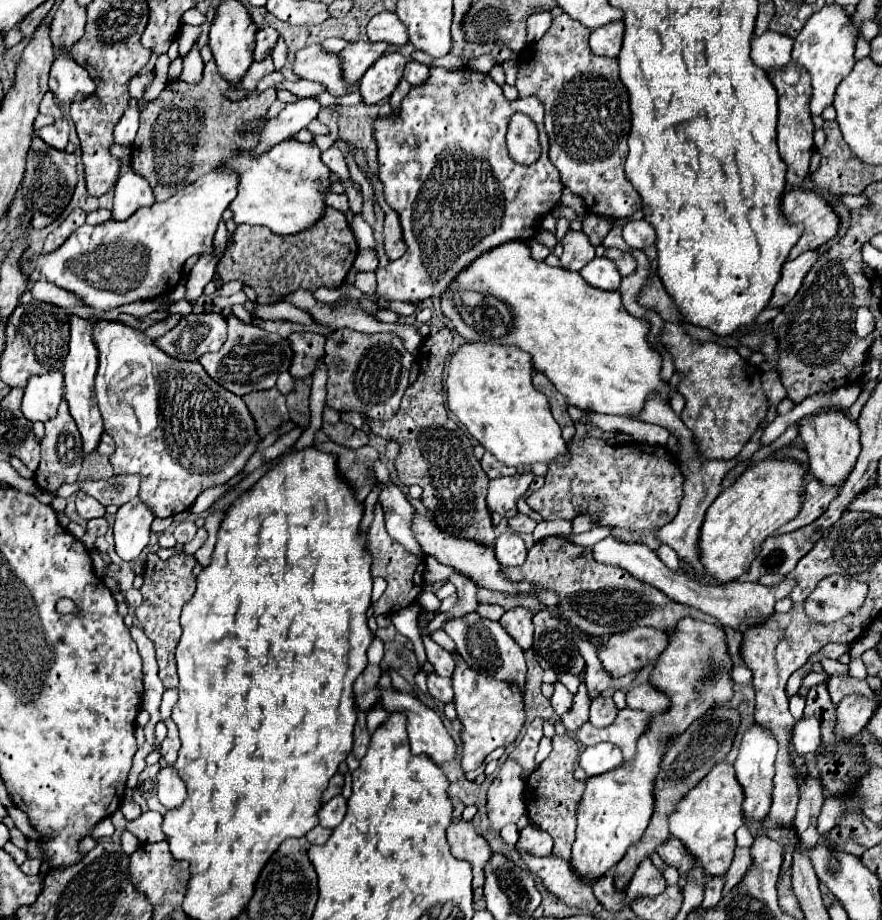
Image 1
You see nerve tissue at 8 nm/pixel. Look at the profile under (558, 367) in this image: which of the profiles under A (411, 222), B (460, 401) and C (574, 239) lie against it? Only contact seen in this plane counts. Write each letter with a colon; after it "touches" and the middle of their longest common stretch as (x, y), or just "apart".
A: touches (479, 256)
B: touches (507, 344)
C: touches (569, 270)

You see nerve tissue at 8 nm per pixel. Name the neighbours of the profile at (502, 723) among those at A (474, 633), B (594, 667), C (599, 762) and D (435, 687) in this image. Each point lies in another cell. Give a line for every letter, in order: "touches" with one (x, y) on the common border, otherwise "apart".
A: touches (487, 674)
B: apart
C: apart
D: touches (452, 689)

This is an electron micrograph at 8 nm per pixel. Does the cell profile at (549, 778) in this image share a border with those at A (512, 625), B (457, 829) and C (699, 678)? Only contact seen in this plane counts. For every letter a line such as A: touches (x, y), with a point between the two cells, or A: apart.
A: apart
B: apart
C: touches (575, 821)

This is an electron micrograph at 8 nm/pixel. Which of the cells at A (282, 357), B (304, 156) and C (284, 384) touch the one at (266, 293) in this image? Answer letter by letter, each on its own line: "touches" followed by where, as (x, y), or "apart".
A: apart
B: touches (281, 234)
C: apart

